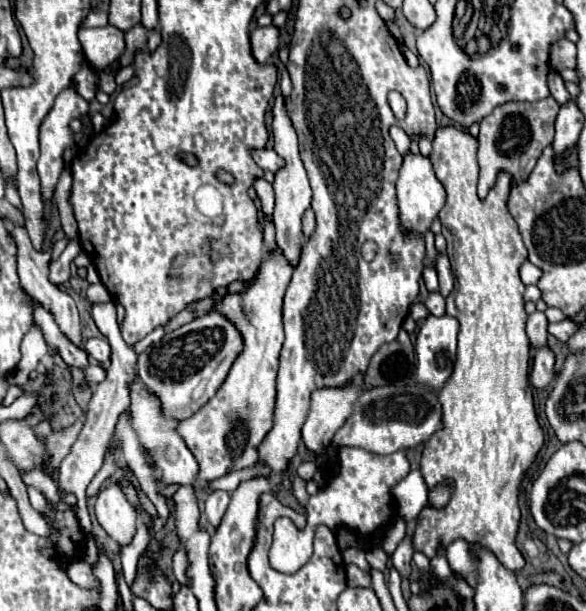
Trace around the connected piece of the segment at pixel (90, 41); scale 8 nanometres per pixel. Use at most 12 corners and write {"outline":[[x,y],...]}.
{"outline":[[113,25],[81,29],[87,63],[103,71],[125,49]]}

